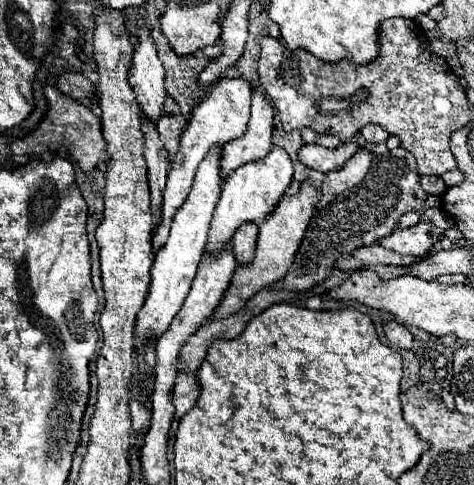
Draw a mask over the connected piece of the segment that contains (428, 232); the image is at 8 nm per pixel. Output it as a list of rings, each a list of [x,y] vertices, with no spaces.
[[[427,208],[421,212],[421,220],[415,226],[411,226],[407,230],[395,230],[387,238],[379,240],[379,244],[389,250],[395,250],[399,254],[421,258],[427,252],[431,252],[435,242],[451,226],[455,226],[455,222],[451,220],[451,216],[445,214],[445,210]]]

